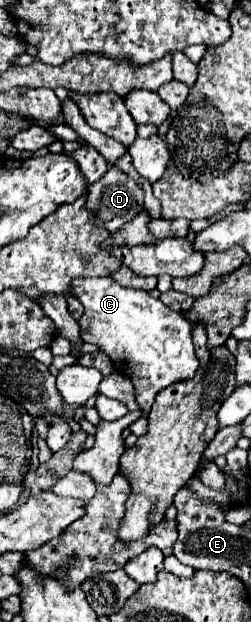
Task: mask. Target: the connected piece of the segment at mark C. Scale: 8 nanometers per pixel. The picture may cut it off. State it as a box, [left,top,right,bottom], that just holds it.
[72,277,198,415]

